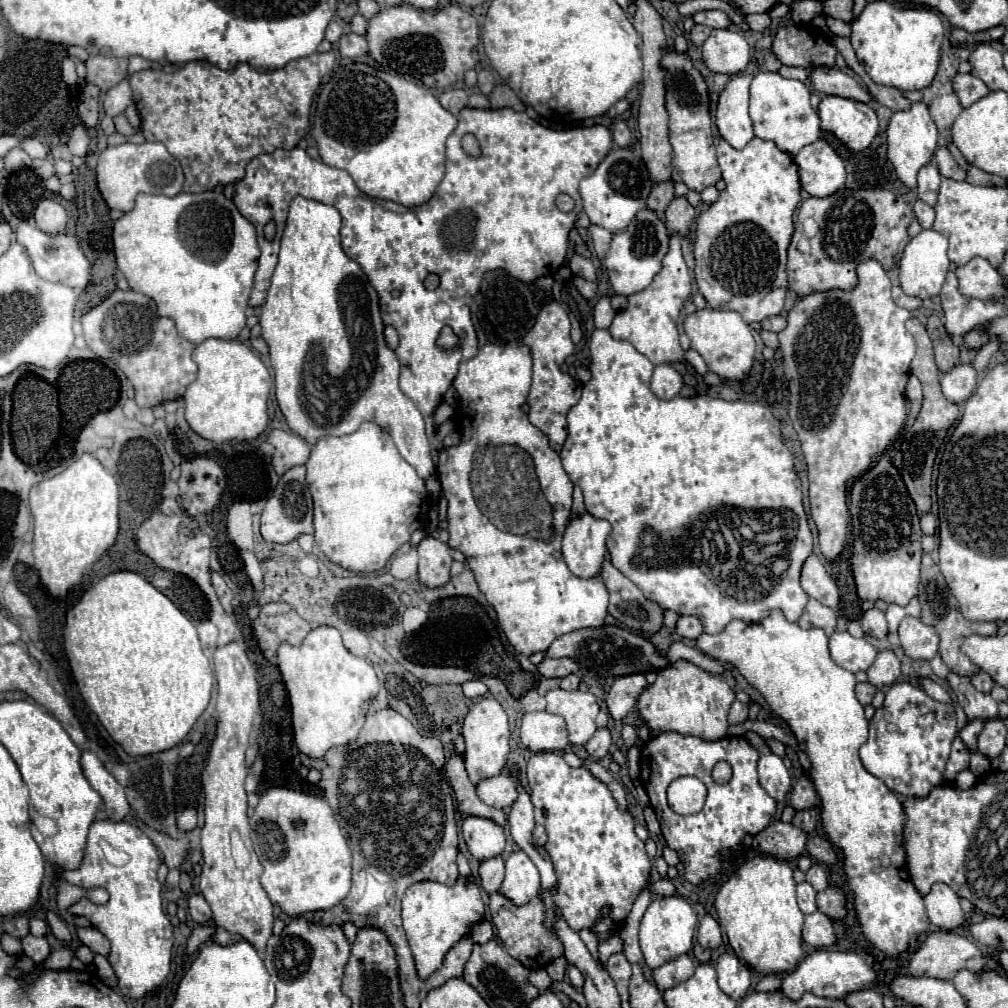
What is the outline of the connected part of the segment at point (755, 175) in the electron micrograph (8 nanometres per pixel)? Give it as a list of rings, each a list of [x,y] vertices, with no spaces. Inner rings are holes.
[[[718,138],[716,152],[726,190],[720,192],[720,198],[708,206],[696,222],[696,284],[712,308],[736,310],[748,324],[762,322],[764,318],[782,312],[784,296],[788,290],[786,248],[794,232],[794,212],[800,202],[798,168],[786,152],[780,152],[772,142],[760,138],[752,138],[744,150],[736,150]]]

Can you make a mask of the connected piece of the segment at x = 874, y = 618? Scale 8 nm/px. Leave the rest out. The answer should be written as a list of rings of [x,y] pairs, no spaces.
[[[872,608],[868,610],[864,616],[862,616],[862,628],[868,636],[874,636],[874,638],[884,638],[888,634],[888,624],[886,624],[886,618],[884,618],[884,612],[878,610],[878,608]]]

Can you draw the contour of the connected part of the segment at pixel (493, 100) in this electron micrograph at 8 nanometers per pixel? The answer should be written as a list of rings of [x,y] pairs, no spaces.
[[[500,84],[494,88],[494,92],[490,94],[490,108],[512,108],[516,112],[526,110],[526,106],[520,102],[520,98],[506,84]]]

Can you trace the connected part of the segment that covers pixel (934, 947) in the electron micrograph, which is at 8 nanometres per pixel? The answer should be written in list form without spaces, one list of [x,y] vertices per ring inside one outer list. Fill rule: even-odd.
[[[934,930],[926,936],[926,940],[920,944],[920,948],[912,954],[910,958],[910,976],[928,976],[928,978],[938,978],[938,980],[952,980],[960,970],[970,970],[974,974],[980,974],[986,970],[988,962],[982,950],[966,936],[954,934],[954,932],[944,932],[944,930]]]

